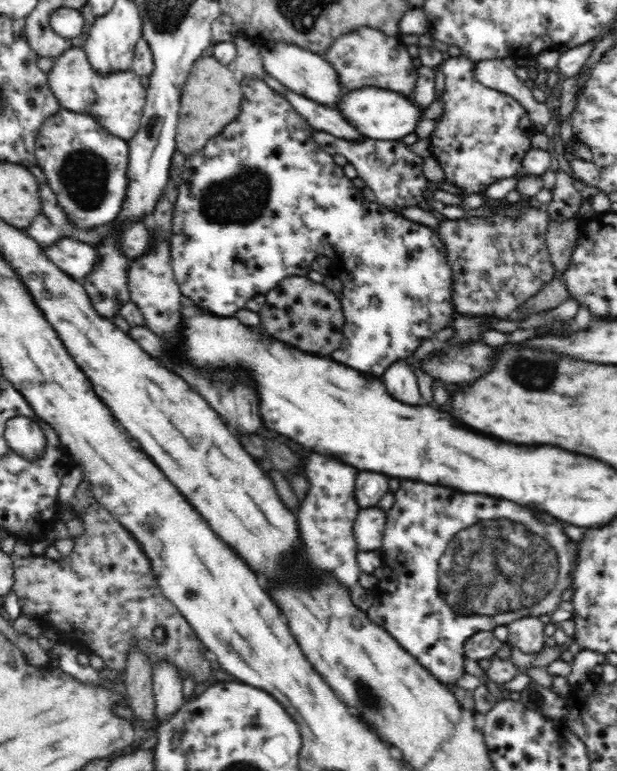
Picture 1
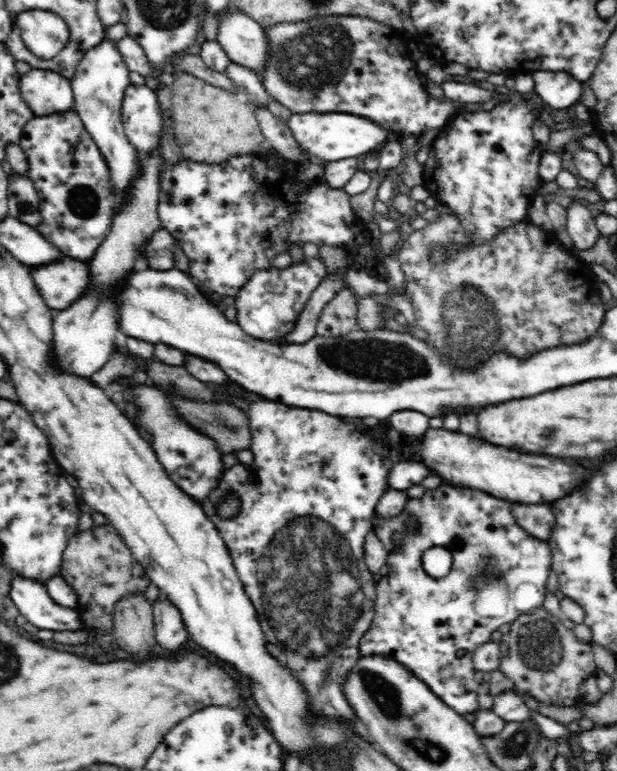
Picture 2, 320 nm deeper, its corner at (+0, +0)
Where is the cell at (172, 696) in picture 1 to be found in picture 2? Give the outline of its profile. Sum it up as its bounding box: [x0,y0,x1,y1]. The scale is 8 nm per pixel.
[152,594,189,650]

